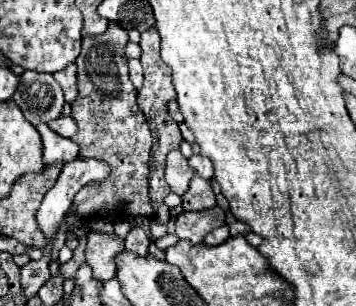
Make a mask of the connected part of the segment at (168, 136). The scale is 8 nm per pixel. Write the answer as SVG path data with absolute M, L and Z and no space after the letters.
M149 28L141 34L141 42L139 42L143 54L141 54L141 64L145 68L145 82L141 86L141 90L137 92L137 104L141 108L141 112L145 114L147 118L147 124L149 124L149 130L153 134L153 156L151 156L151 174L149 174L149 196L151 196L151 204L155 208L155 218L163 224L167 224L169 220L169 206L165 204L165 196L171 192L169 184L165 182L163 178L163 172L165 172L165 156L167 152L171 152L173 148L179 148L183 136L181 136L181 130L177 126L177 122L173 122L173 118L169 116L167 112L167 102L169 100L175 100L177 98L177 92L171 84L171 72L169 72L169 66L161 60L159 56L159 32L155 28Z

